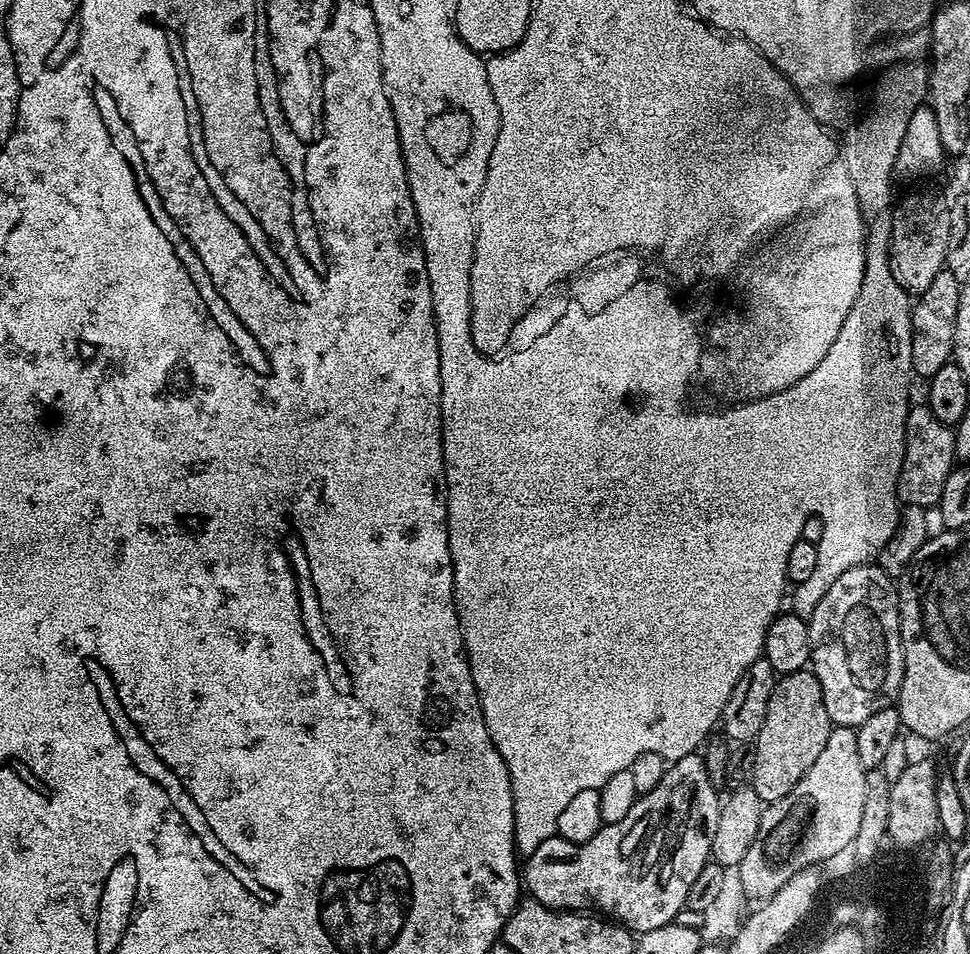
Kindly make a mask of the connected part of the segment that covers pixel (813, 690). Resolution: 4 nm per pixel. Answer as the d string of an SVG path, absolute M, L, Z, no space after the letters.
M812 671L791 672L777 679L774 694L770 694L770 706L766 706L766 722L762 722L762 730L754 741L756 749L750 759L750 787L756 791L758 798L764 800L765 805L773 804L778 798L786 798L786 794L798 786L798 778L810 770L819 752L826 747L826 738L830 738L833 727L830 714L826 714L822 686Z

